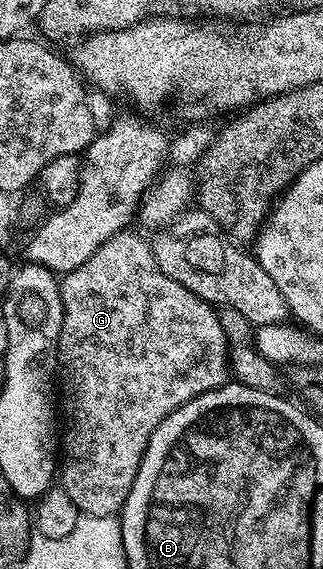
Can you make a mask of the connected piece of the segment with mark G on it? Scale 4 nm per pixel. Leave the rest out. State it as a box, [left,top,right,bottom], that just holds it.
[56,230,228,516]

